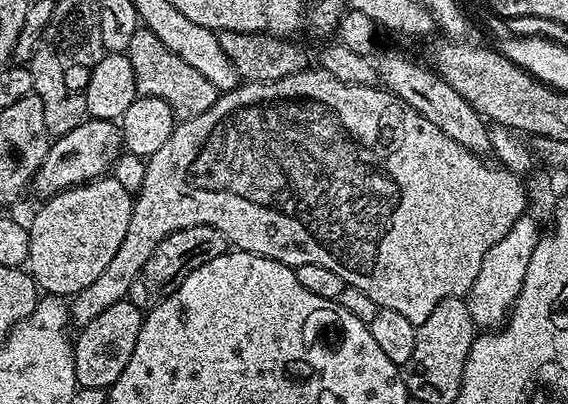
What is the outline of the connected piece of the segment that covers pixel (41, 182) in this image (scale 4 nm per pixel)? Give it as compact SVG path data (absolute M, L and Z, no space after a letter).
M103 118L86 120L78 128L59 135L49 145L46 160L36 174L34 190L41 194L41 199L47 200L53 194L60 194L72 186L80 186L84 182L92 182L101 177L116 162L116 157L122 154L122 135L115 121Z

